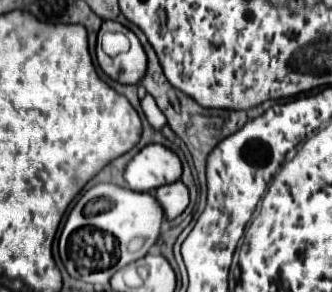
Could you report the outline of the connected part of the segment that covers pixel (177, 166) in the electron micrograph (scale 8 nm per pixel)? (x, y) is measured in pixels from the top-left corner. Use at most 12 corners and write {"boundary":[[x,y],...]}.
{"boundary":[[149,144],[125,166],[125,182],[149,192],[181,178],[181,160]]}

